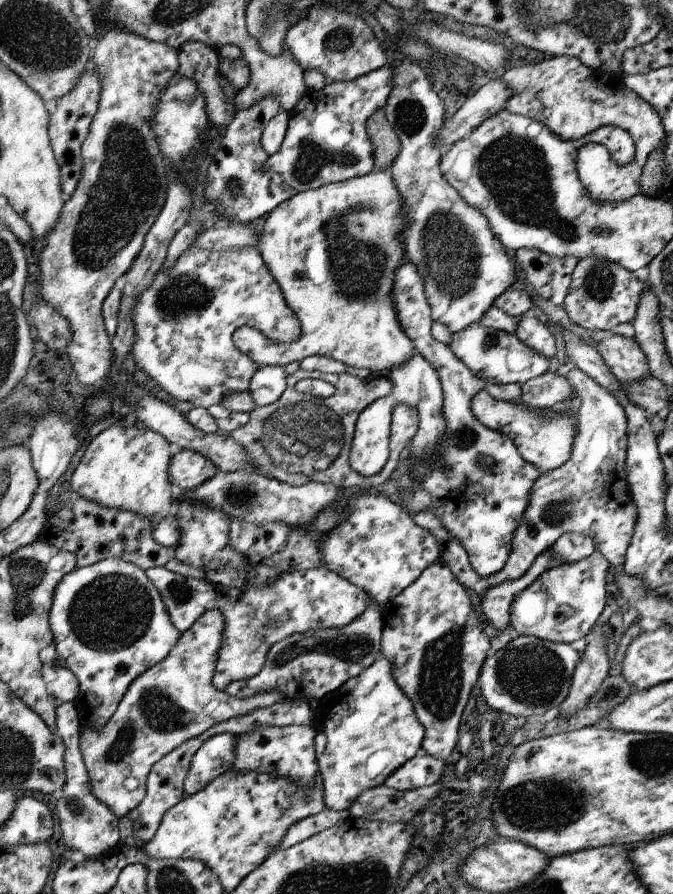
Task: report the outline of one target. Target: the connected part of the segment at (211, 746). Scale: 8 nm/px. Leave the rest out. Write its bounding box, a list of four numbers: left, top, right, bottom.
[182,734,236,796]

